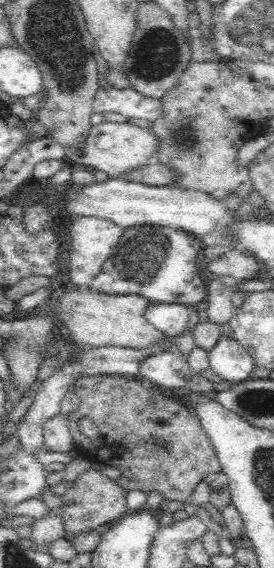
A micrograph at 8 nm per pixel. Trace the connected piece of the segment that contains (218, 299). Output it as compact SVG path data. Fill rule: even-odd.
M206 281L208 320L218 325L227 324L233 316L232 297L236 293L232 287L227 287L223 281Z

